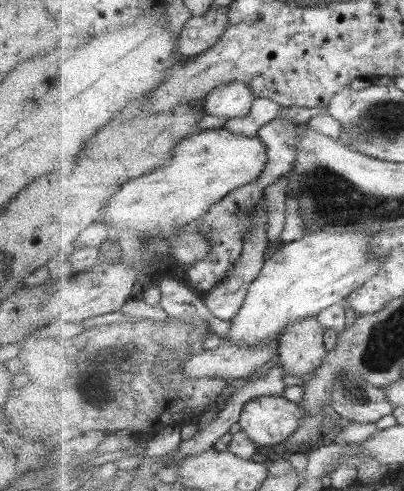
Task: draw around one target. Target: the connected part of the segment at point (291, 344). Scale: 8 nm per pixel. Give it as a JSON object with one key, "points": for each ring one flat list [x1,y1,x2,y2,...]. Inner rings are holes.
{"points":[[312,316,282,332,278,358,288,374,307,382,318,368,324,366,329,353,324,344,326,329,318,322,317,316]]}

